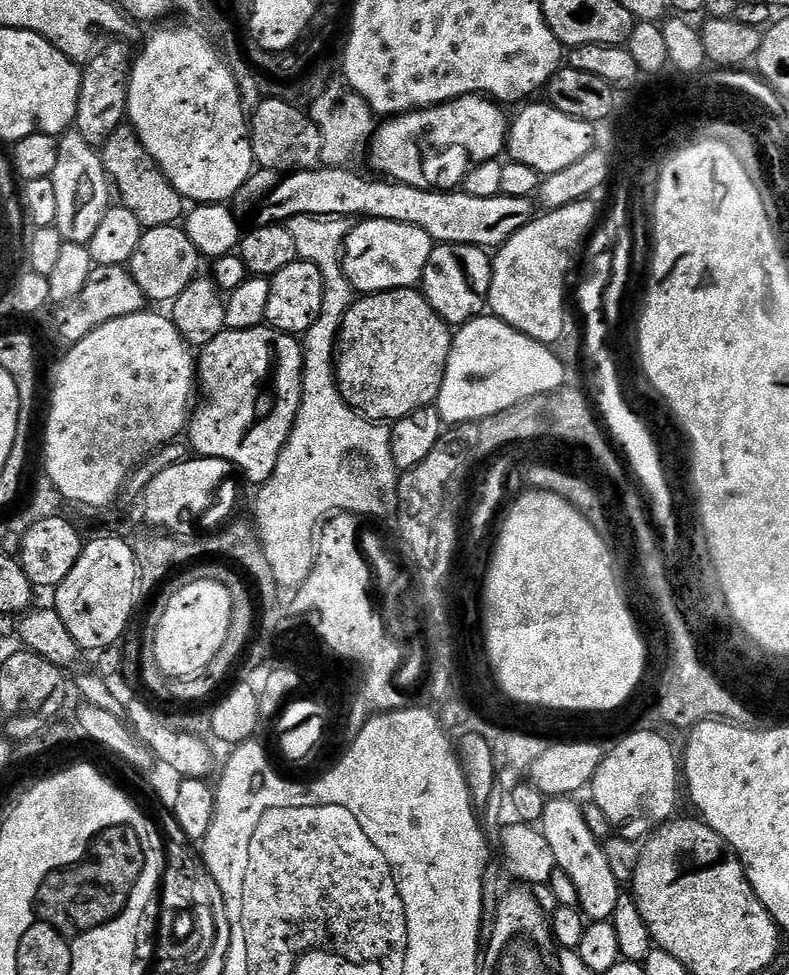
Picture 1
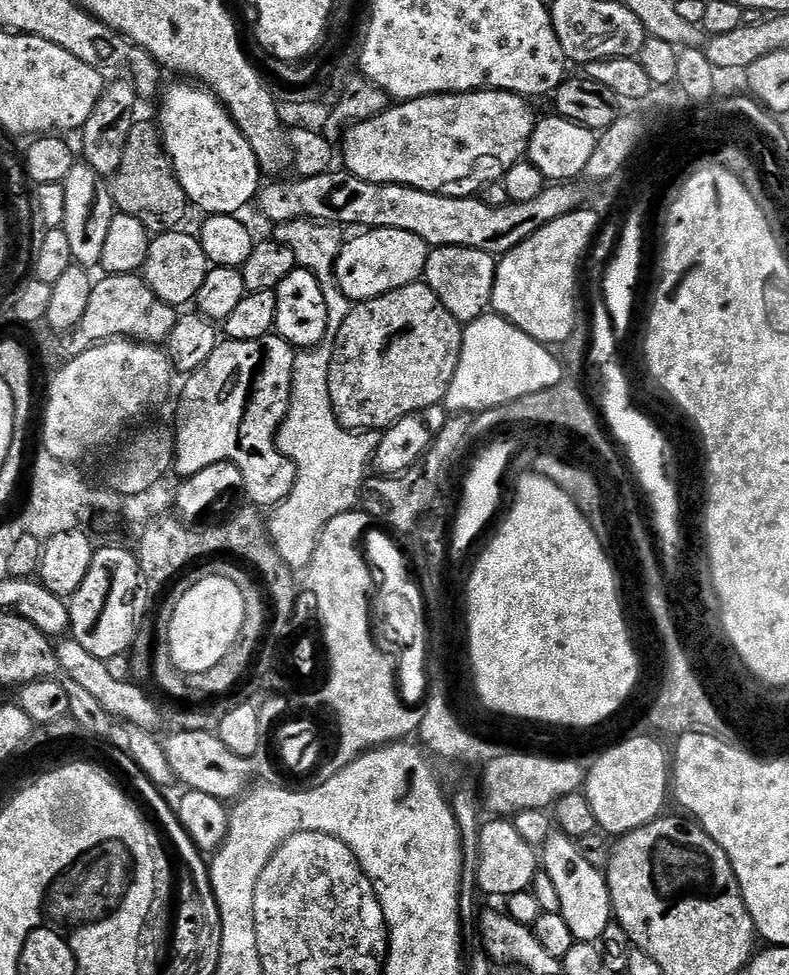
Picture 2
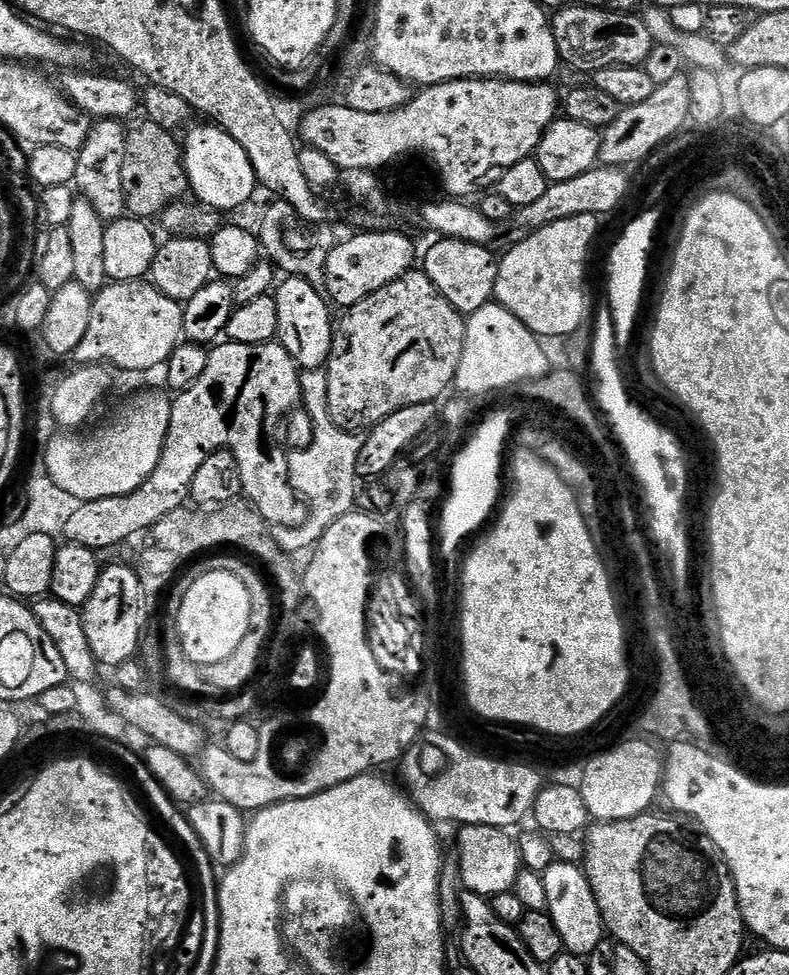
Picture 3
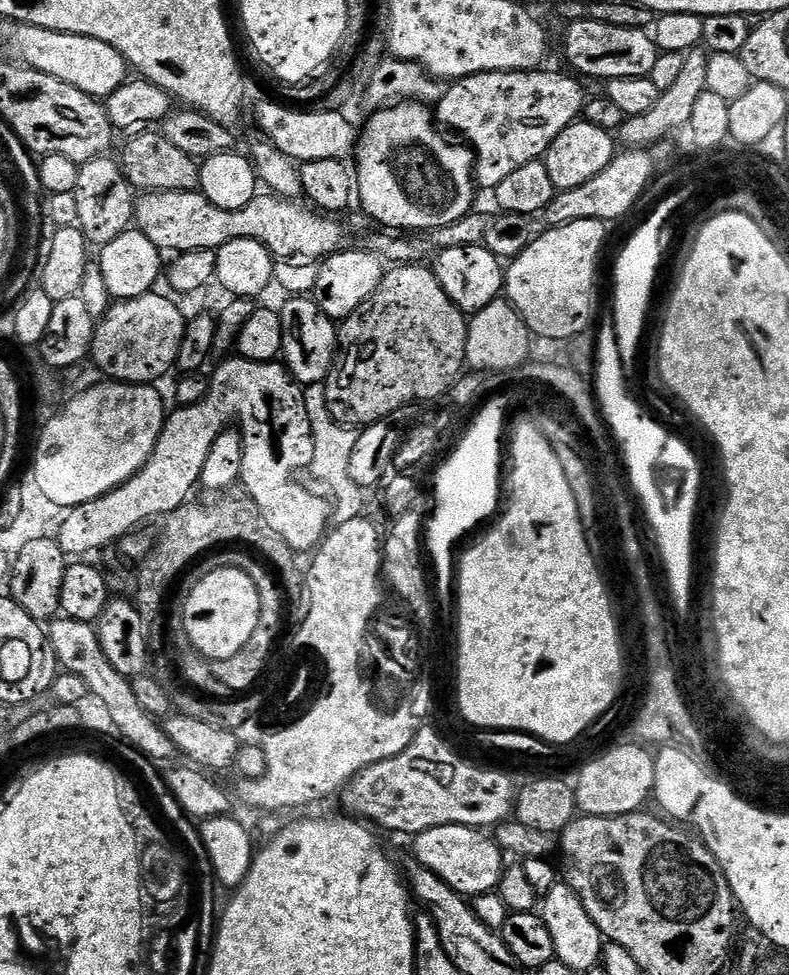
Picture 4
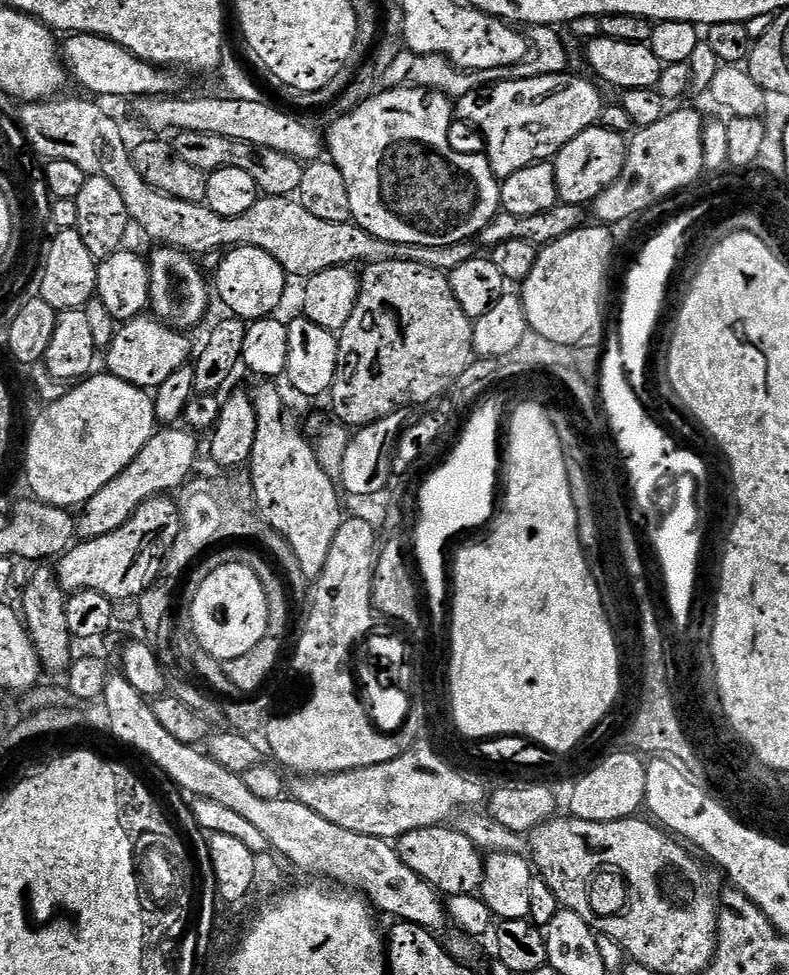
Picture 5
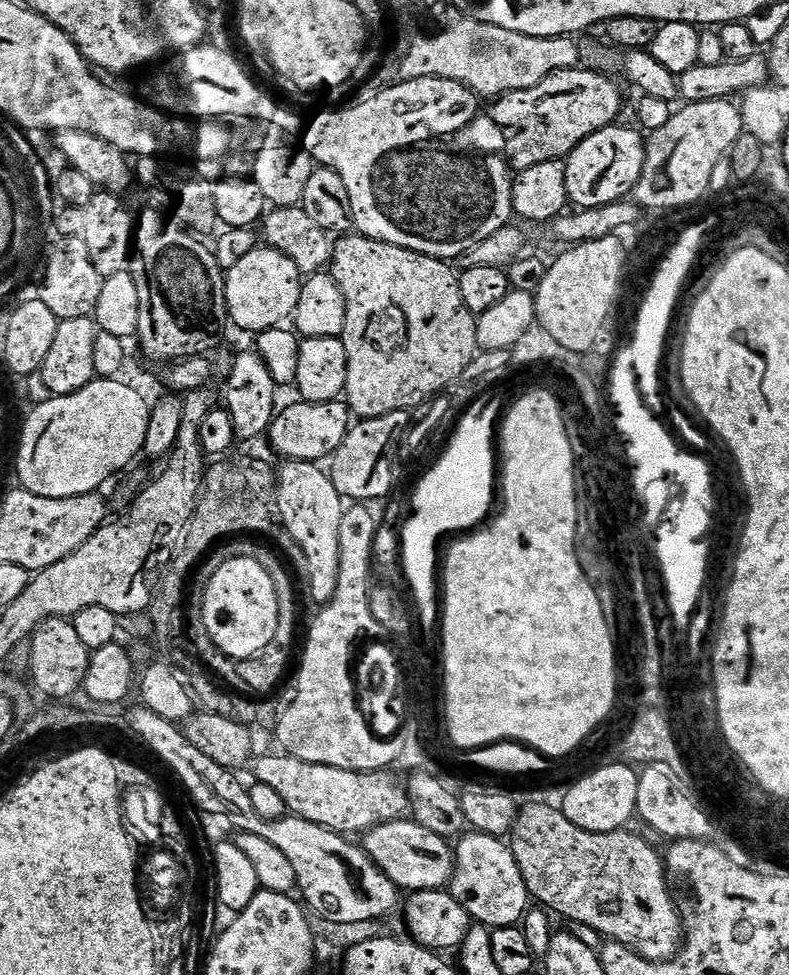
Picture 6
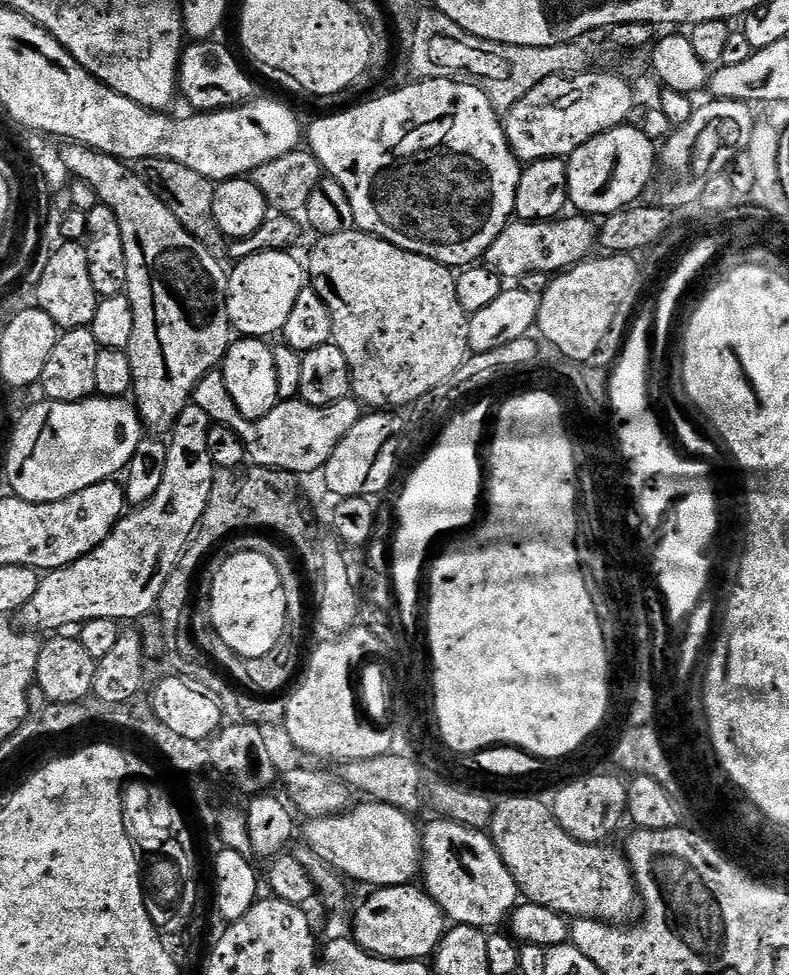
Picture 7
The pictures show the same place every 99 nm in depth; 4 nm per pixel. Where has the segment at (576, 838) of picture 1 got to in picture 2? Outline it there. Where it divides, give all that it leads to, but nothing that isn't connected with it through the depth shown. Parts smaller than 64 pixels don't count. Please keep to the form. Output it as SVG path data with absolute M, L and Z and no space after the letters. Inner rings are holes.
M554 834L542 849L542 871L550 874L550 882L558 889L560 913L574 938L582 942L603 941L606 926L614 923L612 899L607 875L591 859L580 853L581 845L565 834Z

